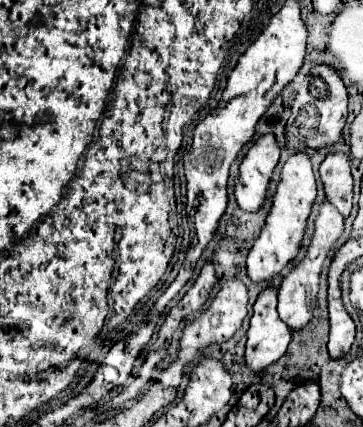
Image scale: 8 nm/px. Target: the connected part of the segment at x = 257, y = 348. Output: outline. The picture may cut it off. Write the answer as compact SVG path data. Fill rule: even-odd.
M267 288L259 294L253 306L251 326L247 332L245 364L253 372L263 372L287 352L289 342L291 330L277 316L277 290Z

